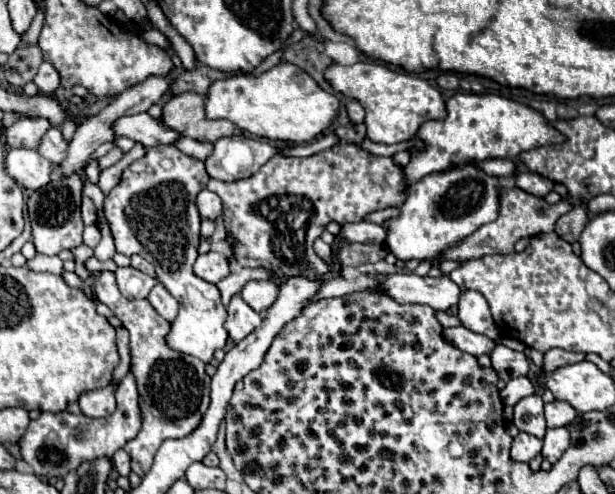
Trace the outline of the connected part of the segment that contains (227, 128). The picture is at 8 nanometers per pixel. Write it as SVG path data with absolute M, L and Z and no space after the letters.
M182 92L164 104L162 122L186 138L216 142L224 136L234 136L236 126L228 120L210 120L204 112L204 96Z

